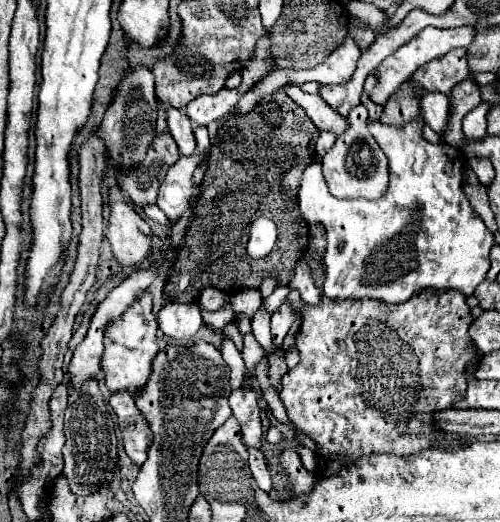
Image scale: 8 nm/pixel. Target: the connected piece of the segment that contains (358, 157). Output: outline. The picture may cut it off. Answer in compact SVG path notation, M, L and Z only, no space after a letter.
M359 104L349 112L349 130L337 138L333 148L323 158L323 176L329 184L329 190L337 198L365 198L377 200L389 188L389 166L387 156L367 130L367 108Z

